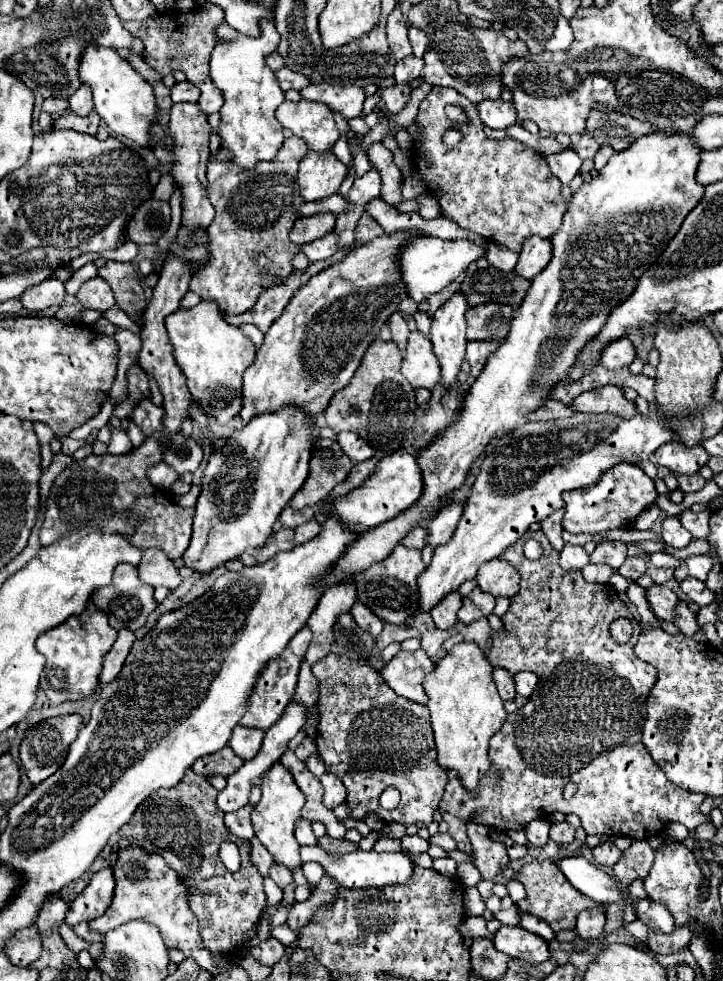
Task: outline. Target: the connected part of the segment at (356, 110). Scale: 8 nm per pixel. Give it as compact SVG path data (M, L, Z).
M308 85L300 91L304 99L326 103L330 109L340 111L346 119L354 119L362 115L362 103L366 99L366 93L358 85Z

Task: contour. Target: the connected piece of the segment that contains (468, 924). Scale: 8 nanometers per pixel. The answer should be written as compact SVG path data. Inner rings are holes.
M466 917L466 919L460 923L460 933L462 933L462 937L472 937L472 939L490 935L488 929L486 929L484 917Z

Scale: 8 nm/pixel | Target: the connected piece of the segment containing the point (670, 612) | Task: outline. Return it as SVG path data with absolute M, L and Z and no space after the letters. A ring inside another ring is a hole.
M652 585L646 589L646 599L658 619L674 621L674 607L678 603L678 595L672 589L668 589L666 585Z

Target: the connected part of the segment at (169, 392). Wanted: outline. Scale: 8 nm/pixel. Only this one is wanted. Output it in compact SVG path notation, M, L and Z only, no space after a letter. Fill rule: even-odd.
M168 253L168 261L164 263L162 267L162 273L160 273L160 279L158 279L158 285L154 289L154 295L144 311L144 317L142 317L142 331L140 331L140 337L142 337L142 343L144 343L144 349L140 351L140 357L138 357L138 363L142 365L142 369L146 373L150 373L162 395L164 395L164 411L166 411L166 417L164 417L164 427L168 433L178 433L180 431L180 425L184 419L190 419L188 415L188 407L192 403L192 399L188 397L188 387L186 387L186 377L184 373L180 371L180 367L176 365L176 359L174 359L174 347L168 339L168 333L166 333L166 327L164 327L164 319L174 313L178 307L180 307L180 299L186 295L188 291L188 283L190 283L190 271L186 267L186 261L182 261L180 257L176 257L174 253Z

